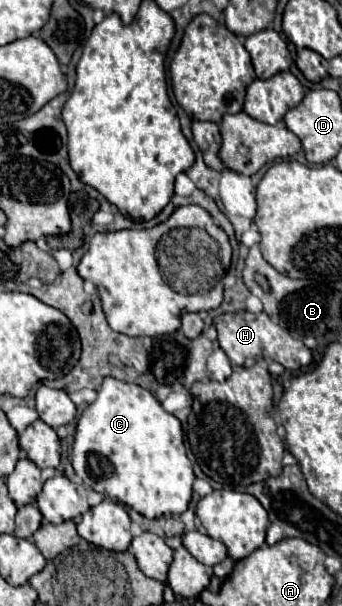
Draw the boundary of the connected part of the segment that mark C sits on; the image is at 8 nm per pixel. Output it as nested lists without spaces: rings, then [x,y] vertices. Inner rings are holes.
[[[113,377],[103,379],[97,399],[83,411],[77,423],[71,463],[75,473],[83,479],[87,487],[123,501],[149,519],[159,519],[167,513],[181,515],[189,507],[195,473],[185,451],[181,421],[175,415],[167,413],[155,399],[155,395],[151,395],[151,391],[135,383],[125,383]]]

